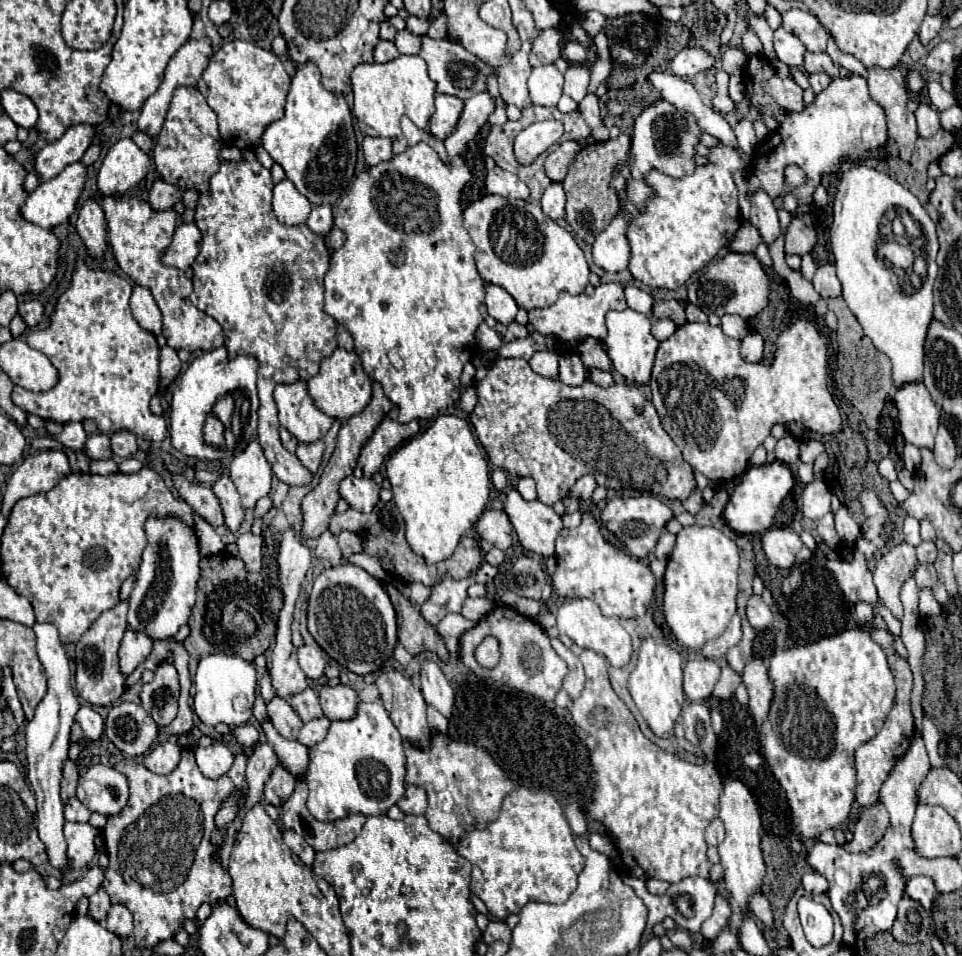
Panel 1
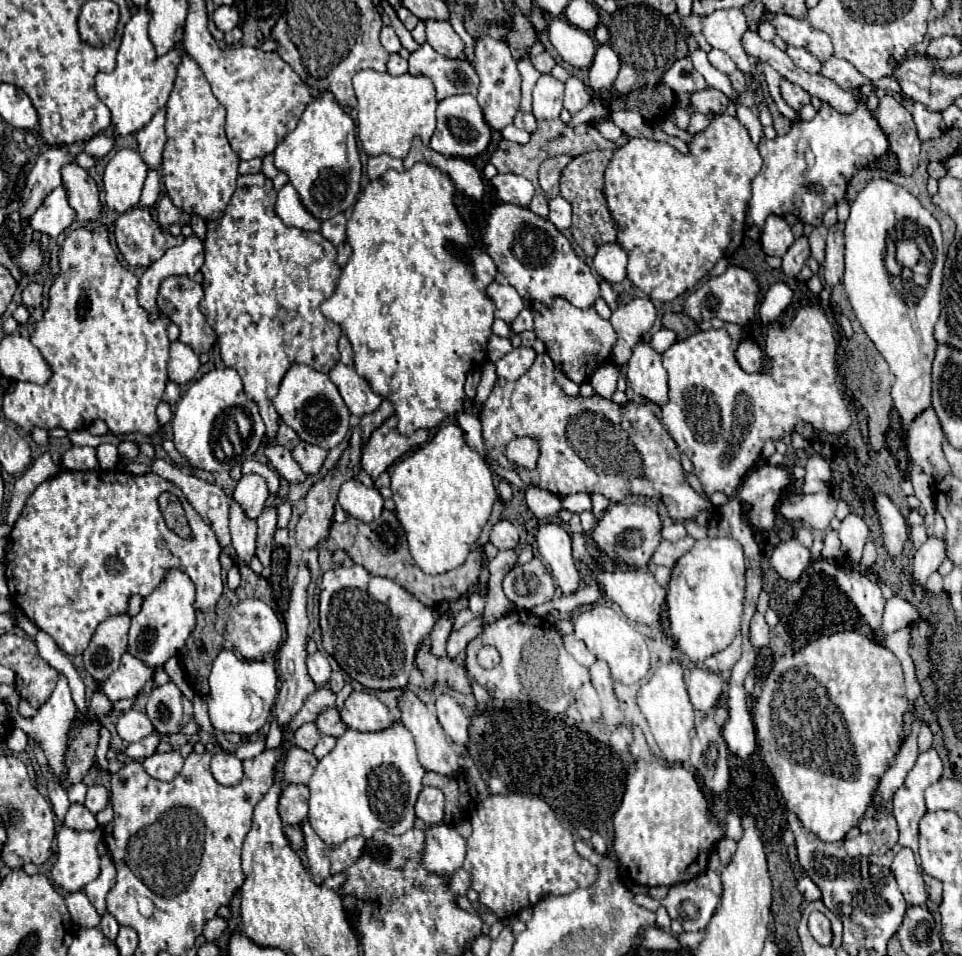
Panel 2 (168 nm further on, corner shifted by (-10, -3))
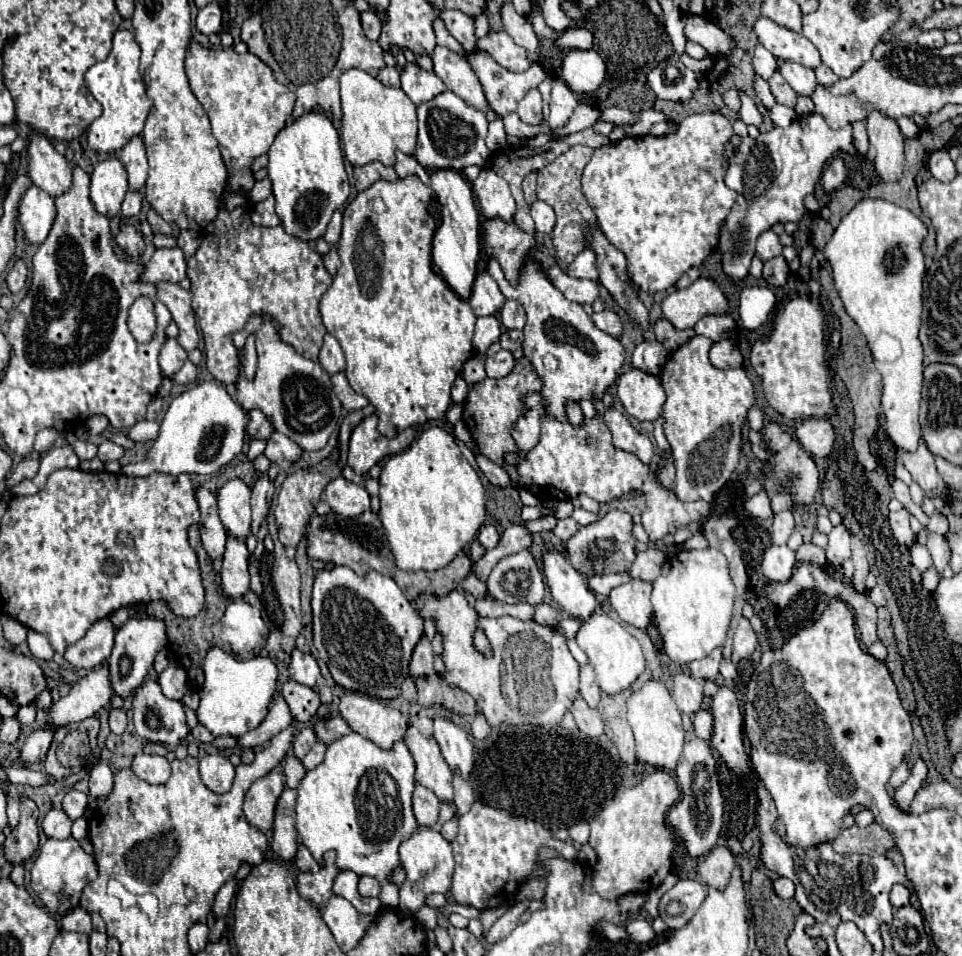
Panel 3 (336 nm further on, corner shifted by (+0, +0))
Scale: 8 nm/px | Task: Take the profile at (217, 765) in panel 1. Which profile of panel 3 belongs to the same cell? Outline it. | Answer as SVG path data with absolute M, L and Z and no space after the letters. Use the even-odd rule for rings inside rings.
M206 755L200 759L200 777L214 793L226 793L234 781L234 765L222 755Z

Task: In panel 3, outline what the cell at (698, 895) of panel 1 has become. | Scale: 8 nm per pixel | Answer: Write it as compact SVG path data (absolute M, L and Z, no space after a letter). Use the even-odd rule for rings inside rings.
M680 879L660 901L658 911L668 929L682 929L706 899L706 885L694 879Z

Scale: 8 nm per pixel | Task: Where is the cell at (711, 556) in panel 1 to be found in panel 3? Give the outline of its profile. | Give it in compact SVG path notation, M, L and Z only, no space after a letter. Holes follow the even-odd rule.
M714 547L696 549L696 551L682 549L676 555L668 555L666 563L662 565L660 577L654 581L652 605L654 605L656 627L664 641L664 651L672 661L690 663L710 655L716 647L724 645L730 619L732 619L732 609L734 609L734 583L728 571L728 559L722 555L722 551Z

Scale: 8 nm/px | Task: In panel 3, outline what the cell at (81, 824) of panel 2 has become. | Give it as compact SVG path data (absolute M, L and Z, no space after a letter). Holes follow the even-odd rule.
M50 809L42 821L42 829L46 837L54 839L68 839L72 829L72 819L62 809Z

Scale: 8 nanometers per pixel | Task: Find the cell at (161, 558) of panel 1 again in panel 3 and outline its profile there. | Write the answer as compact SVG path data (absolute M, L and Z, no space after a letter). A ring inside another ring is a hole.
M136 615L136 617L130 617L122 627L118 627L114 649L112 649L112 655L108 659L108 669L110 669L110 681L112 681L114 695L126 697L134 689L138 689L142 685L142 681L146 679L146 675L148 675L148 671L154 663L156 653L166 649L166 645L168 645L166 623L160 617Z

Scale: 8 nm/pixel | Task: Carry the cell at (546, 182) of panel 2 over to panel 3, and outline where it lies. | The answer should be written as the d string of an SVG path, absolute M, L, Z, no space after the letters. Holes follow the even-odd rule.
M532 171L526 179L524 179L524 197L528 203L536 201L536 171Z

